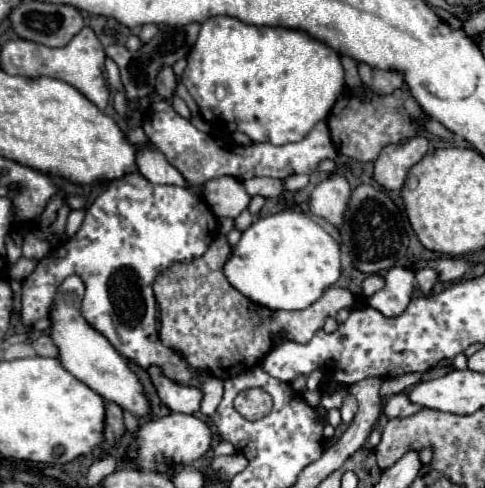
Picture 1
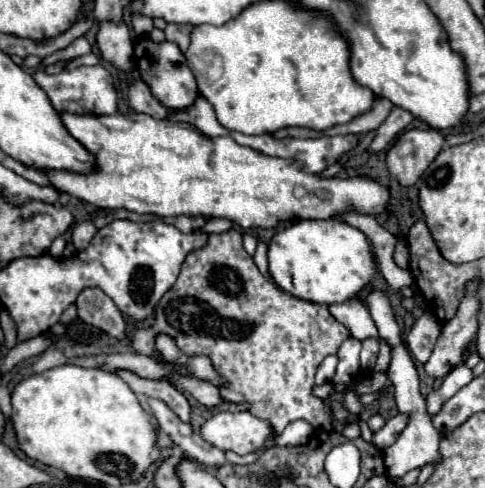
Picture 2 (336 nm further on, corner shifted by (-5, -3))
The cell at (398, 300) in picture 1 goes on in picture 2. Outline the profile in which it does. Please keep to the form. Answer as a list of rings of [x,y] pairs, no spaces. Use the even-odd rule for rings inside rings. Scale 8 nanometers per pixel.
[[[423,313],[413,325],[411,325],[411,331],[407,335],[407,345],[413,353],[413,357],[421,363],[425,363],[433,351],[433,345],[439,337],[439,323],[433,315],[429,313]]]

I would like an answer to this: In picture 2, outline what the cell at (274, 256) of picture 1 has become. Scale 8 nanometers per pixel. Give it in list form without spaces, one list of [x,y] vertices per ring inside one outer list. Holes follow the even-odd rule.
[[[301,219],[279,229],[267,251],[273,281],[289,295],[331,305],[357,295],[375,275],[375,261],[367,237],[341,219]]]

